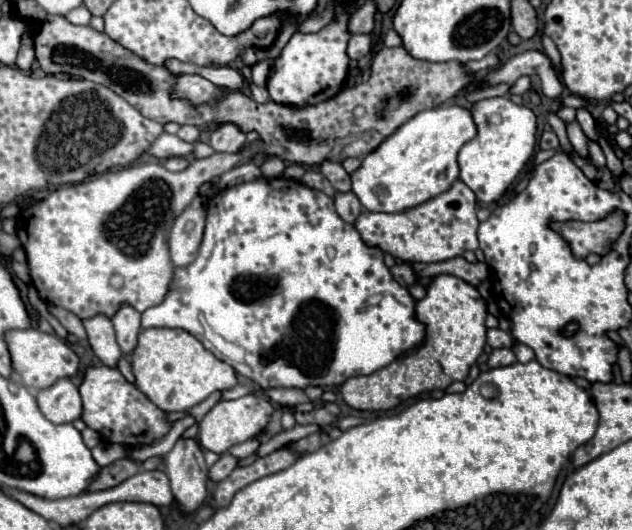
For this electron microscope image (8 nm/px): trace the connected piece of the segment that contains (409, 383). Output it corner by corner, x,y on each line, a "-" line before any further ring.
439,274
427,284
425,298
415,304
415,318
425,326
425,340
415,352
407,352
389,366
369,374
353,376
341,384
343,400
357,410
385,412
407,398
429,390
445,390
455,380
465,380
485,346
487,306
477,288
453,274

